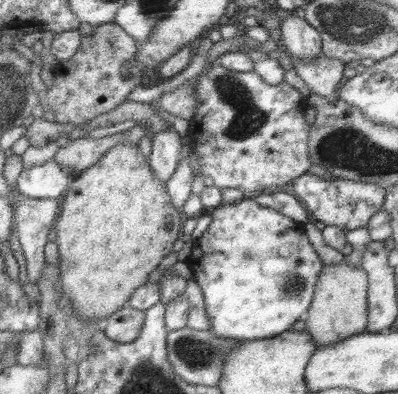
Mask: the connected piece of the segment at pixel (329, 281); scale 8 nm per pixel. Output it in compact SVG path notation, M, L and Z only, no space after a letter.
M344 260L337 264L324 265L305 316L306 330L318 346L334 345L352 335L367 331L368 289L368 275L362 267L356 267Z

